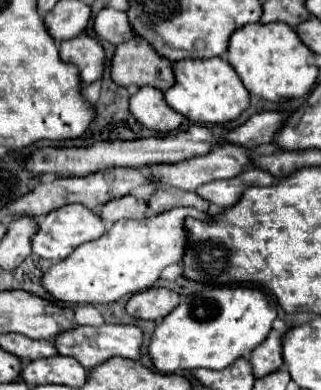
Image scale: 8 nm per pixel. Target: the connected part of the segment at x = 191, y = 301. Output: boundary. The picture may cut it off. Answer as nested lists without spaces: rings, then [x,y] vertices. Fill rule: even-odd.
[[[208,286],[198,294],[182,296],[180,304],[156,324],[148,356],[152,358],[154,368],[162,374],[192,372],[196,368],[224,370],[234,360],[248,358],[250,352],[264,342],[276,314],[270,296],[264,290],[244,286]],[[234,288],[236,306],[232,306]]]

